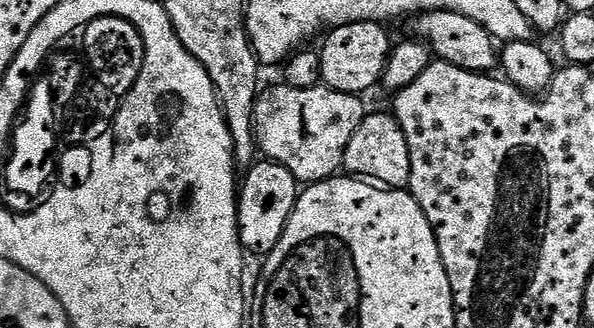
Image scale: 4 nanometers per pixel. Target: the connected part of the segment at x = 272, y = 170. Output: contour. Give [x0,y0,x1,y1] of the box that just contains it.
[237,161,300,257]

